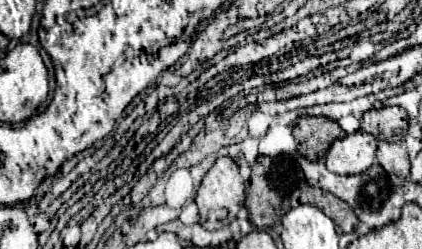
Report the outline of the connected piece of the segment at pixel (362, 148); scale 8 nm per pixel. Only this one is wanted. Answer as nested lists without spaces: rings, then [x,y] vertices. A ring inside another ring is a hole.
[[[362,131],[336,139],[326,153],[326,167],[338,175],[364,173],[374,163],[376,145],[376,137]]]

